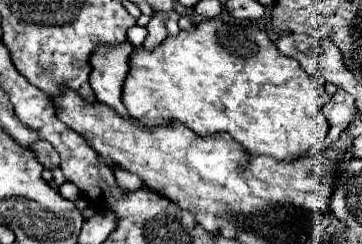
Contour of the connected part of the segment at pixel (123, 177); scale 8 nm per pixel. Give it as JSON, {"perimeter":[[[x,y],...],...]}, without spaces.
{"perimeter":[[[116,168],[114,176],[116,176],[116,182],[120,184],[120,188],[124,188],[124,190],[138,190],[138,188],[142,188],[142,180],[136,174],[132,174],[132,172]]]}

